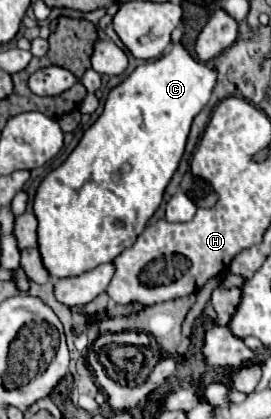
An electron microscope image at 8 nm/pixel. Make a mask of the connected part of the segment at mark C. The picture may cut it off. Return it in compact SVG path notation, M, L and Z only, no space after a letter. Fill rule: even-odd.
M174 43L168 53L138 65L110 91L102 115L84 131L68 159L44 177L34 195L32 209L38 219L38 251L52 277L78 277L100 263L114 261L124 249L134 245L148 219L160 207L164 189L182 159L190 123L208 103L214 85L216 71L194 59L180 43Z

